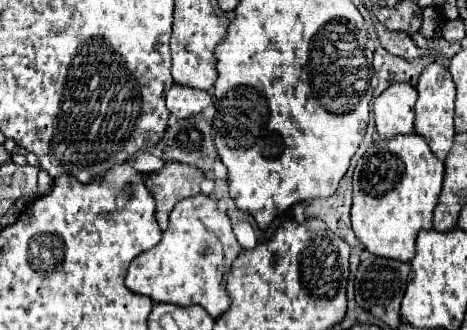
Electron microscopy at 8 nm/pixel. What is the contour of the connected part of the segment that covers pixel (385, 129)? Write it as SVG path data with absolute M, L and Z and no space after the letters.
M389 85L373 103L375 125L379 137L393 137L399 133L413 133L417 91L413 85Z

